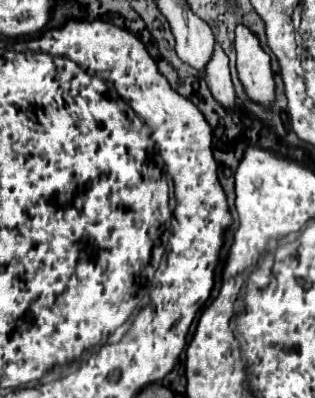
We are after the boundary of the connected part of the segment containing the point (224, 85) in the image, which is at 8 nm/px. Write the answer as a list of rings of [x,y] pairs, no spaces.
[[[220,43],[214,45],[214,53],[206,63],[204,79],[218,103],[222,103],[224,107],[232,107],[236,103],[234,85],[230,81],[230,71],[228,71],[228,57],[220,47]]]

